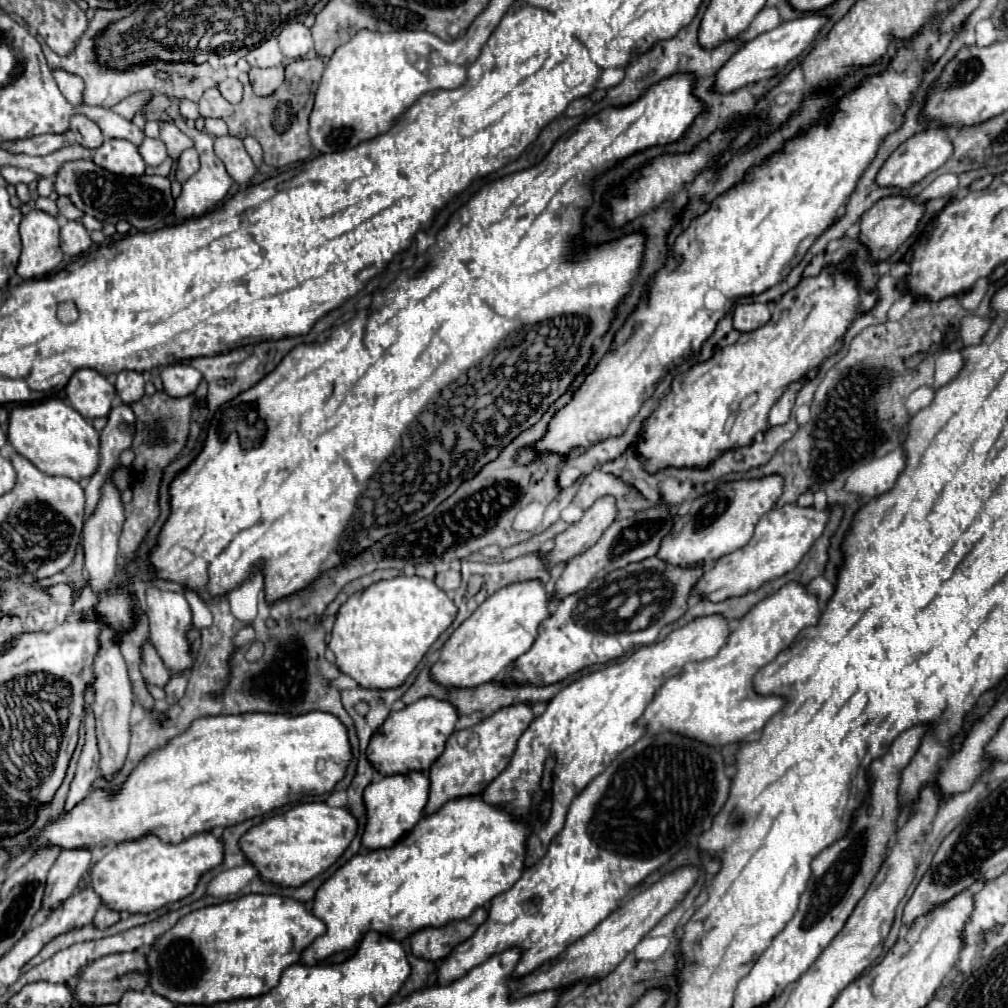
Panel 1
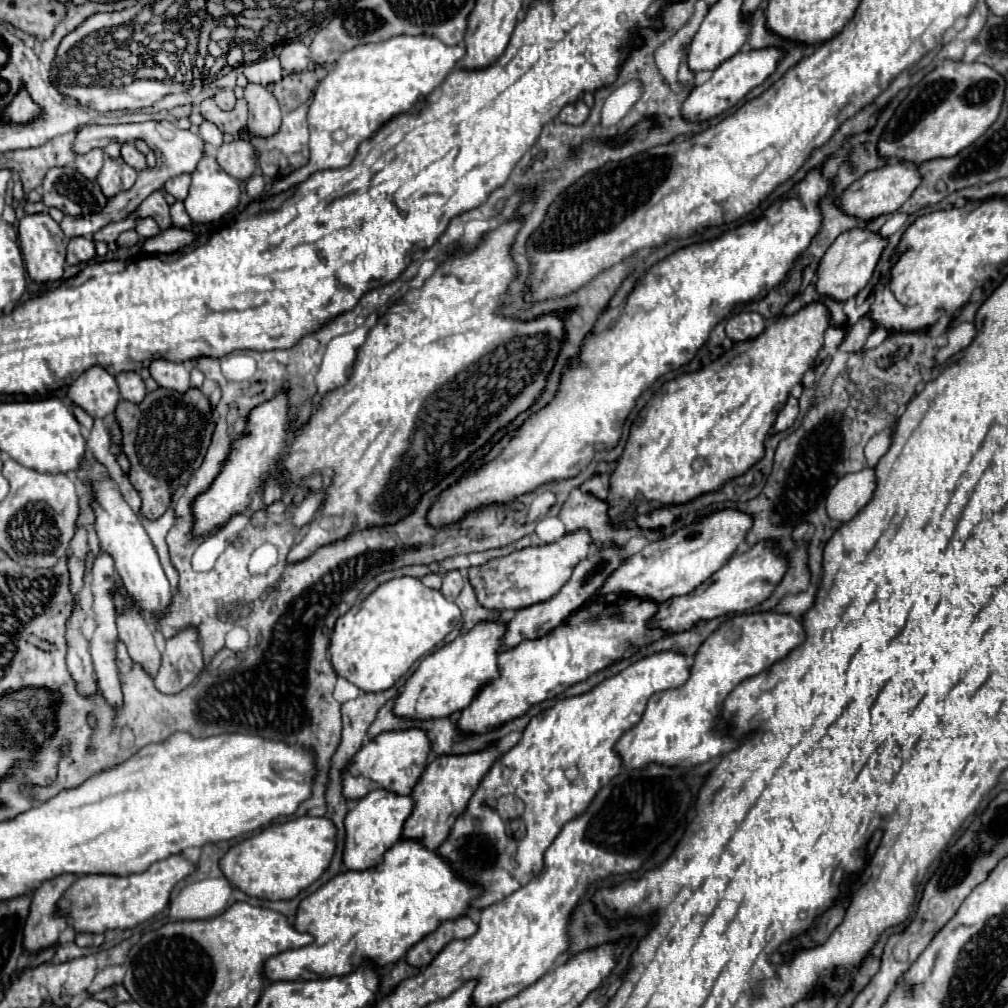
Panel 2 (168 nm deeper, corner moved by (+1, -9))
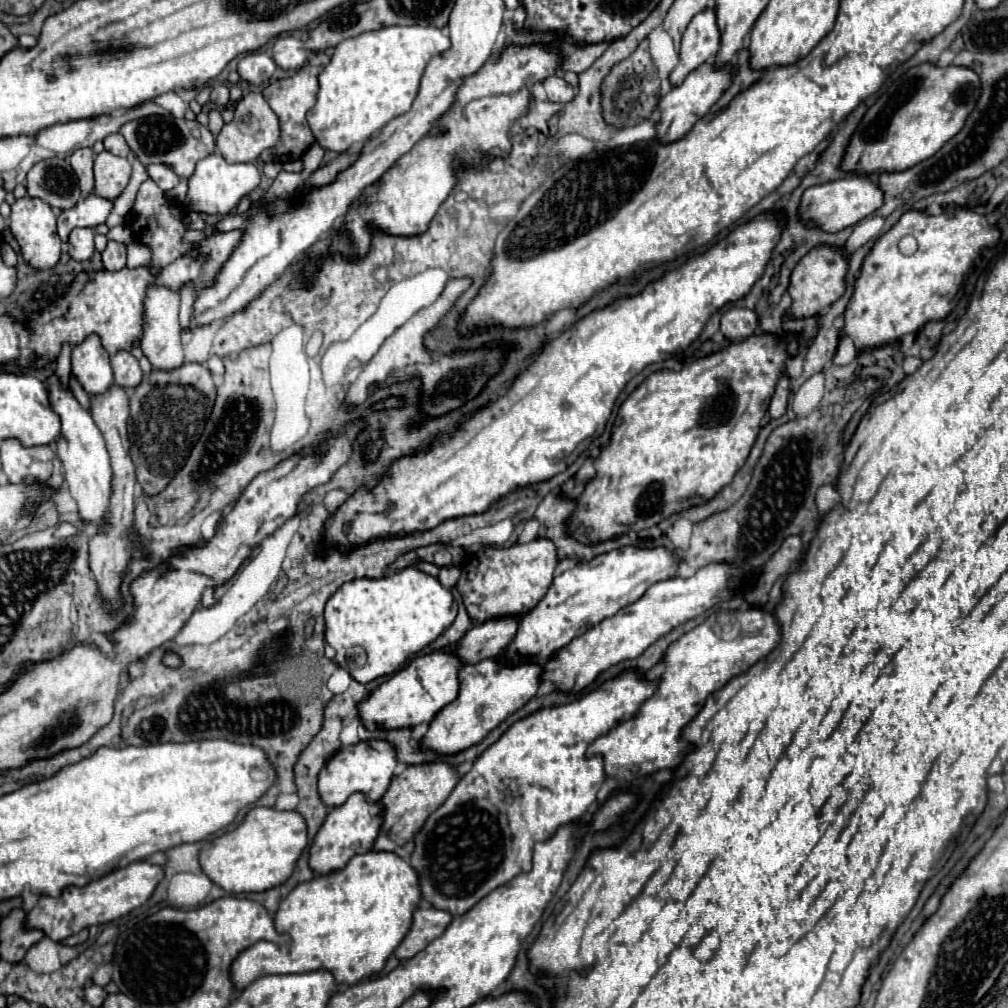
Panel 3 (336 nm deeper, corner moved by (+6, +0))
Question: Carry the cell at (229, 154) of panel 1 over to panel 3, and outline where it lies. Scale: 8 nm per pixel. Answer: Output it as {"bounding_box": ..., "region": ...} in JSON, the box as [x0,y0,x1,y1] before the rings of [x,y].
{"bounding_box":[217,91,279,163],"region":[[[251,91],[237,103],[235,119],[229,125],[223,125],[221,133],[217,135],[217,151],[229,163],[251,163],[261,155],[261,151],[273,147],[277,143],[277,137],[279,137],[277,115],[273,113],[273,109],[259,91]]]}

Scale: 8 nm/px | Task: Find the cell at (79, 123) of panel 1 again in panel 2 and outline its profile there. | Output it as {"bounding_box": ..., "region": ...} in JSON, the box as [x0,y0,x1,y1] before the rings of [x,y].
{"bounding_box":[74,148,104,180],"region":[[[94,148],[94,150],[90,150],[88,154],[76,156],[74,166],[76,166],[76,170],[78,170],[84,178],[96,180],[98,172],[100,172],[100,168],[102,168],[102,160],[104,160],[104,152],[102,152],[100,148]]]}

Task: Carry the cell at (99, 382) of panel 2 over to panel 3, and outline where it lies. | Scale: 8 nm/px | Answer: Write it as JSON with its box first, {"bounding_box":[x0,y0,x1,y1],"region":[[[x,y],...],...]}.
{"bounding_box":[71,337,113,395],"region":[[[87,337],[81,345],[73,347],[71,373],[79,379],[89,395],[101,395],[113,385],[113,371],[109,365],[109,355],[99,343],[99,337]]]}

